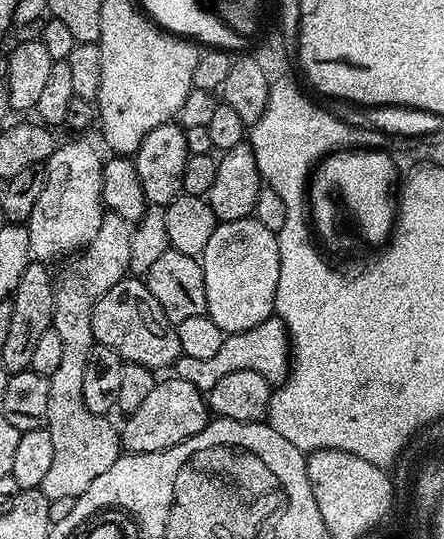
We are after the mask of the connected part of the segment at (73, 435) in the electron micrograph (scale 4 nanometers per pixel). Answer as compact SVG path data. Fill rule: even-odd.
M104 213L100 231L78 255L79 263L75 270L67 270L60 278L58 275L54 279L53 329L61 332L65 349L61 368L53 372L49 384L49 412L45 428L53 436L53 460L41 489L50 502L79 498L101 476L105 476L121 457L121 434L117 426L110 422L110 417L89 412L89 408L85 408L85 396L81 392L85 360L89 360L89 352L97 345L93 336L93 308L97 300L105 296L109 288L113 288L113 284L128 277L131 268L129 244L132 229L132 223L121 220L121 216Z

